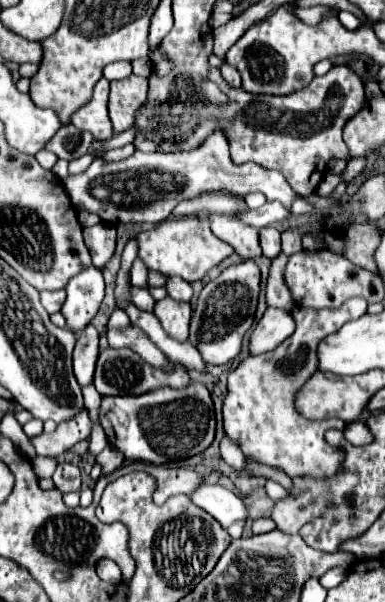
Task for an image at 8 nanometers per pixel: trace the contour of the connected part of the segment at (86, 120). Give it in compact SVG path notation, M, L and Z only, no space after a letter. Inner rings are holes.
M99 79L99 83L95 85L95 91L93 91L91 101L87 105L83 105L71 117L71 123L77 129L89 131L93 135L93 139L97 139L97 141L111 139L115 135L108 115L109 92L110 82L107 79Z

